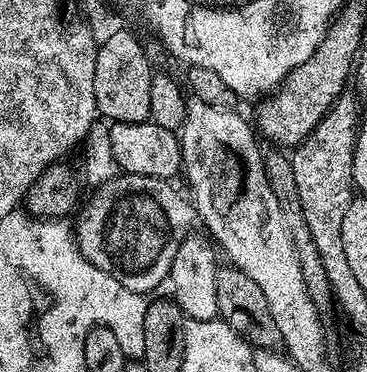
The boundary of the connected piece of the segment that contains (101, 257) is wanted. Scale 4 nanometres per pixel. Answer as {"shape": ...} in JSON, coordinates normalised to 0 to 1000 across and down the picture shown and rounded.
{"shape":[[[338,468],[300,478],[292,489],[262,497],[215,599],[202,599],[204,656],[226,680],[226,694],[245,710],[275,720],[341,774],[368,788],[398,793],[414,785],[452,742],[463,739],[471,688],[482,667],[537,608],[531,556],[488,535],[482,513],[463,487],[392,468]]]}

